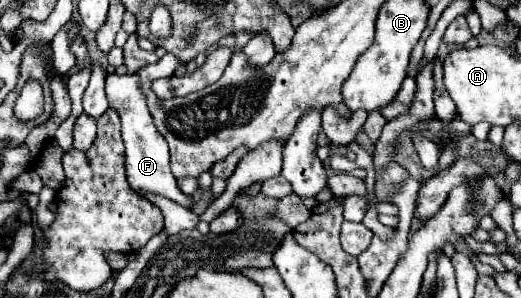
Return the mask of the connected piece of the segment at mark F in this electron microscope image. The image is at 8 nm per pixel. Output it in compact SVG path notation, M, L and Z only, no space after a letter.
M106 75L106 97L112 109L120 115L122 121L122 139L126 145L126 177L132 189L140 191L152 191L156 195L168 197L184 207L190 207L192 199L184 195L178 185L174 175L170 173L170 155L168 155L168 143L164 137L158 133L156 125L152 123L152 115L146 105L146 95L142 93L140 87L140 77L138 75Z

